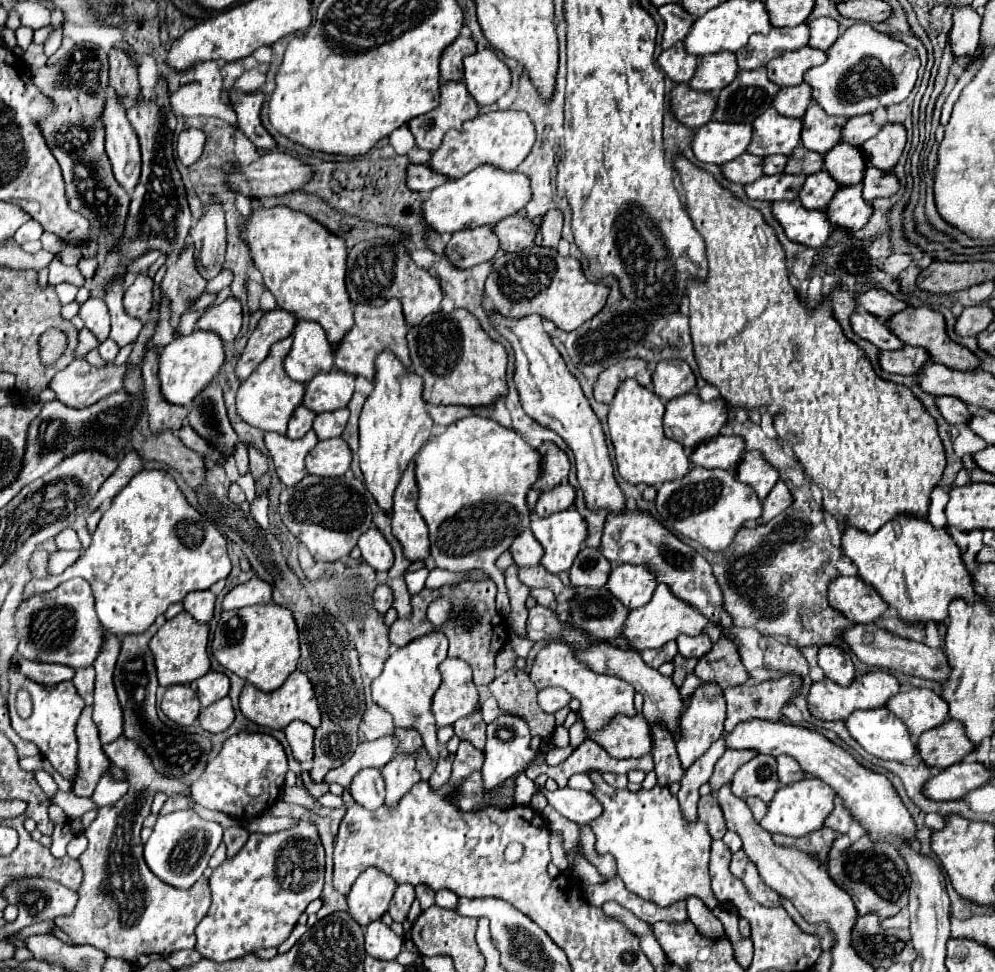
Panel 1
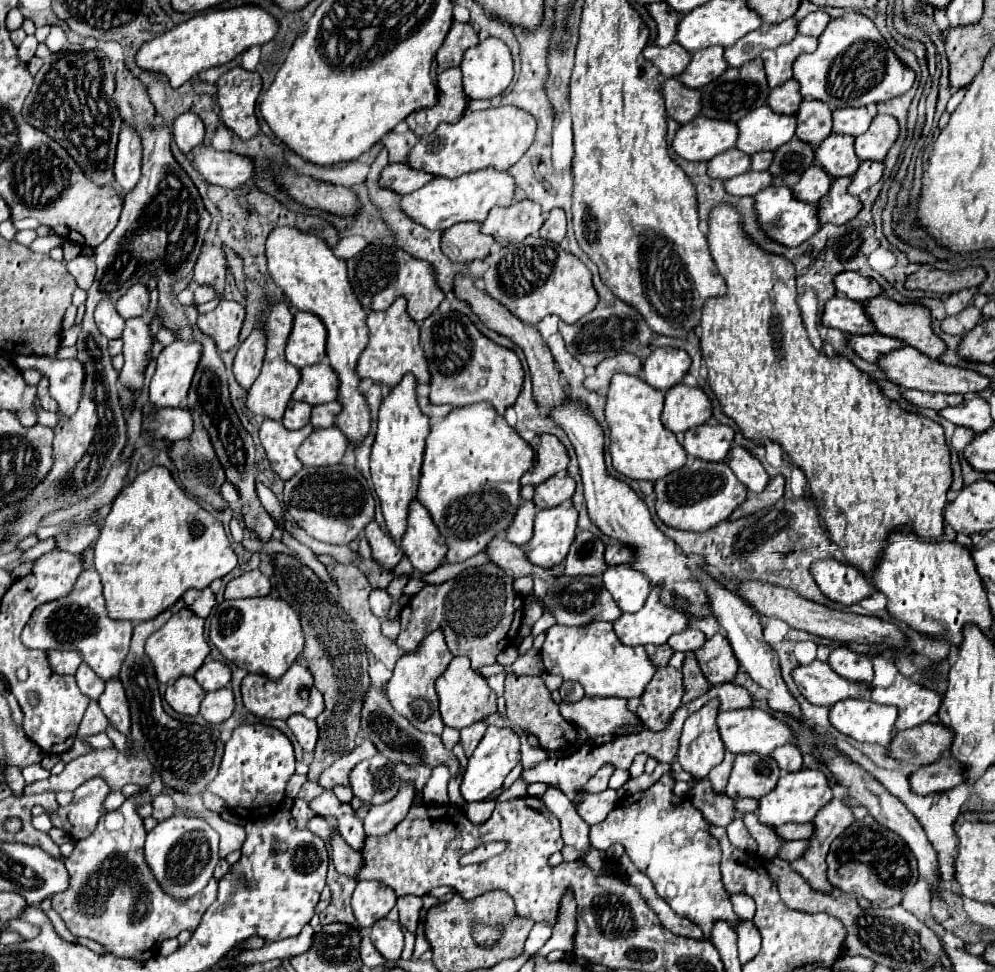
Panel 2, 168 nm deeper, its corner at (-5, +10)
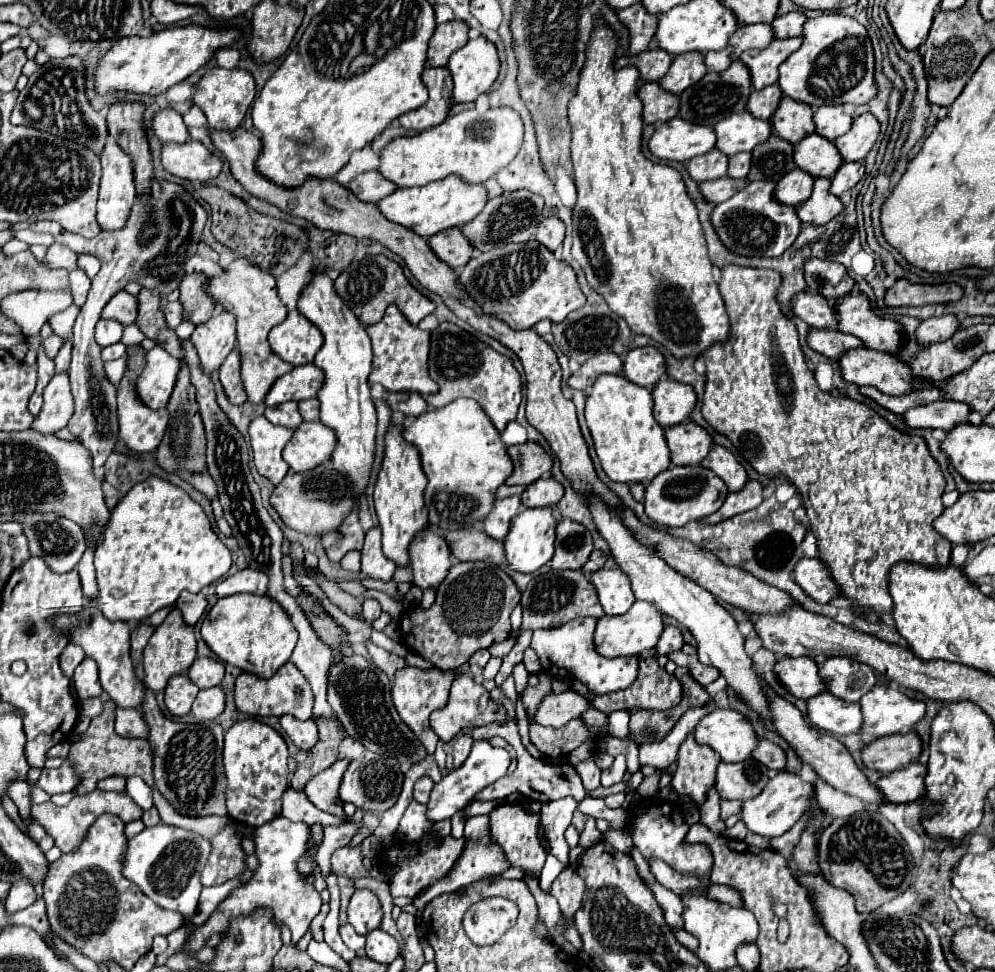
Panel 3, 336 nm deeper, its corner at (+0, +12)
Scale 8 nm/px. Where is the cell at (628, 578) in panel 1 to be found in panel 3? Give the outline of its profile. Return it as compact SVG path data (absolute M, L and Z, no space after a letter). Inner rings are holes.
M619 567L599 569L591 575L591 581L607 615L623 615L635 603L629 579Z

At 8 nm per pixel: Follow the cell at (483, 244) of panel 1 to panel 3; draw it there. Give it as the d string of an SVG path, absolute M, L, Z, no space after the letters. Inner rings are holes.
M451 227L433 235L429 239L429 245L435 251L435 255L453 269L467 265L467 261L475 251L475 247L467 241L467 237L463 237L459 227Z

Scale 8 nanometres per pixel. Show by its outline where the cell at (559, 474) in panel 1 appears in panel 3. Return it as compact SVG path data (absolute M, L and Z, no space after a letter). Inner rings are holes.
M527 441L521 445L521 461L515 471L505 481L507 485L523 485L537 481L545 471L551 471L553 457L535 441Z

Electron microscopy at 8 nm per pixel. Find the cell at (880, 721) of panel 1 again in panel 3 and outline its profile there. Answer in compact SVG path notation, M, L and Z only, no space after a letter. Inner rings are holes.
M821 693L807 701L809 719L823 731L833 735L859 733L863 725L863 713L859 703L847 703L831 693Z

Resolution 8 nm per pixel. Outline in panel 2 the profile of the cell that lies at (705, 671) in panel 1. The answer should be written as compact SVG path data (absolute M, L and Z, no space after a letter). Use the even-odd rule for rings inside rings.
M716 633L712 639L708 639L700 649L694 651L694 655L710 685L728 683L738 671L738 661L728 639L722 633Z

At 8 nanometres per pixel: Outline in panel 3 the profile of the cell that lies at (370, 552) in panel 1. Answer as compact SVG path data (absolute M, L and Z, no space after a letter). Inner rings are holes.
M373 527L365 533L365 545L361 549L361 571L379 581L391 581L395 573L395 563L387 559L381 551L381 529Z

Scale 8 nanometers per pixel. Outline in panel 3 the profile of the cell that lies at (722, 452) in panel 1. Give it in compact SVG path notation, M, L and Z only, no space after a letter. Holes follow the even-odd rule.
M687 419L665 431L673 465L699 465L713 447L713 437L701 425Z

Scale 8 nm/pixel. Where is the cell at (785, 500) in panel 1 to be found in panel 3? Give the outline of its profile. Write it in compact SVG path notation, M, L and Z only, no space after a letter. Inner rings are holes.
M749 481L741 491L727 495L719 513L723 515L723 519L727 519L727 517L733 517L733 515L759 507L761 501L763 501L763 485L759 481Z

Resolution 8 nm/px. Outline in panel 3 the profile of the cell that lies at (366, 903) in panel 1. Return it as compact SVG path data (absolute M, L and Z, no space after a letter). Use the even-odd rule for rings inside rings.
M357 889L349 901L347 917L359 935L367 935L375 927L379 927L383 909L377 895L373 895L369 889Z

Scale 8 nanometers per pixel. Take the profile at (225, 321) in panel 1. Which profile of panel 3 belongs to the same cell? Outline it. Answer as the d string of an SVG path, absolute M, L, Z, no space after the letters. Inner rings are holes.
M227 311L213 315L195 327L191 341L201 357L201 367L207 373L213 373L235 347L235 315Z

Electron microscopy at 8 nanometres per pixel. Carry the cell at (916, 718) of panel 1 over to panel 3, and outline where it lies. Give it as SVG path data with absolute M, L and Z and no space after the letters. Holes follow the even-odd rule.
M875 683L861 697L863 727L861 733L885 737L903 729L913 729L925 715L925 703L907 697L893 683Z

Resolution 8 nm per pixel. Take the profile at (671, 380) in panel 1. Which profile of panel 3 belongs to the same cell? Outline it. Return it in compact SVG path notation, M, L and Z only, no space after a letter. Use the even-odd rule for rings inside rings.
M637 347L627 353L623 373L631 383L653 389L655 383L667 373L667 363L657 347Z

